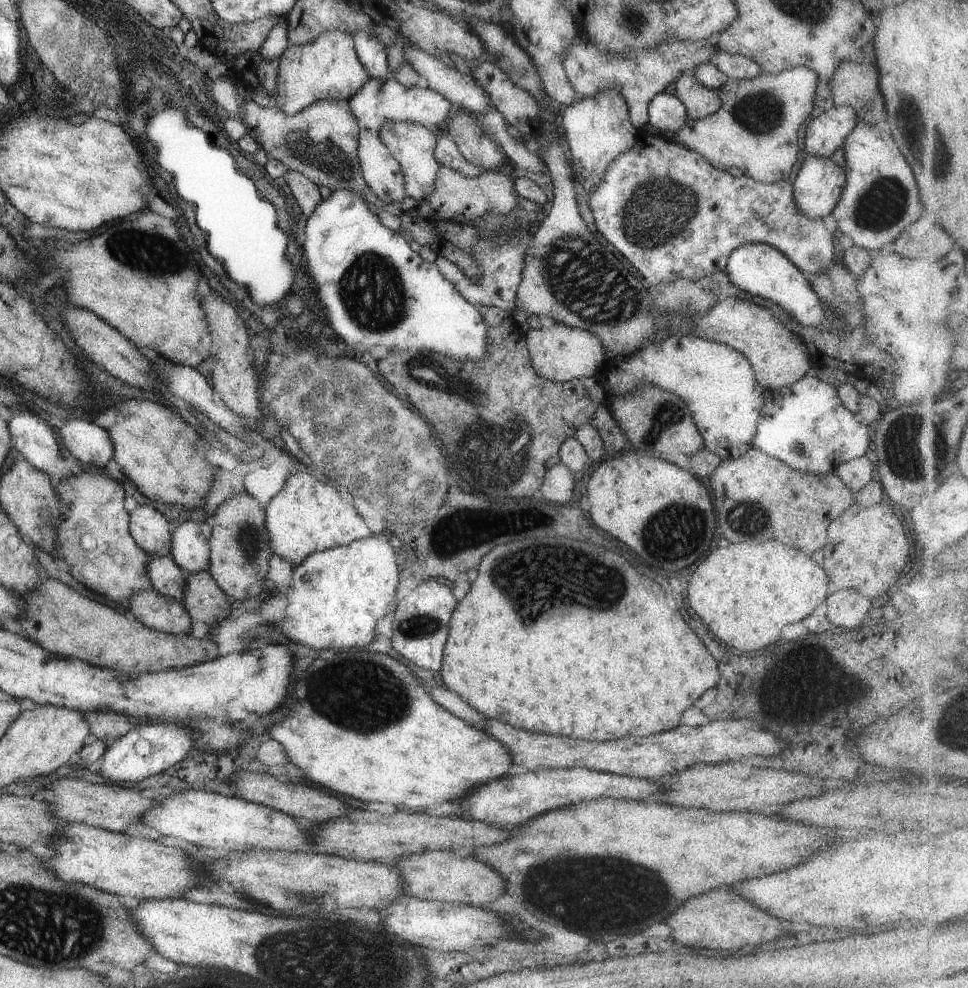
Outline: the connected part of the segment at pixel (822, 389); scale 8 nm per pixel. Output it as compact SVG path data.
M807 373L789 386L764 391L764 399L759 409L756 433L751 439L751 447L785 462L791 468L807 471L814 475L828 475L834 472L839 463L864 455L865 450L869 448L869 434L857 415L851 414L841 404L835 387L823 383L811 373Z

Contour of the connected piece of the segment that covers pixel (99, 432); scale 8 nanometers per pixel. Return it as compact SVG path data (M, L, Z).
M81 418L64 421L55 431L69 452L83 462L104 467L113 456L113 445L104 426Z

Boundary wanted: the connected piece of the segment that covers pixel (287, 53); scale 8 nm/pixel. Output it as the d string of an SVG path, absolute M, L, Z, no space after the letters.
M333 28L321 31L310 43L289 45L278 60L276 85L269 96L271 105L286 115L292 115L323 99L348 101L370 79L357 58L352 37L339 28Z

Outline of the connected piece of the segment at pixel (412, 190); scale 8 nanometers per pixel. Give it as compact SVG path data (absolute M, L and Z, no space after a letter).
M387 121L379 129L378 139L389 151L392 160L400 166L404 176L404 193L413 200L427 202L434 190L434 180L440 164L433 156L436 145L433 135L423 125L407 121Z

